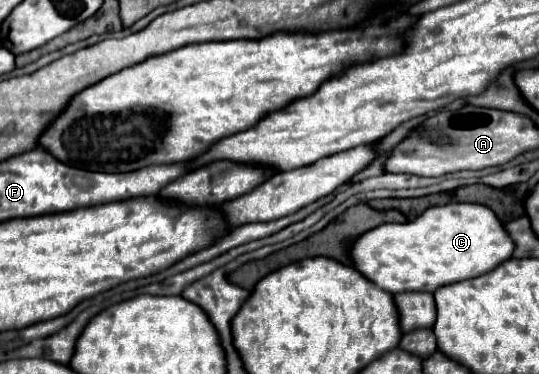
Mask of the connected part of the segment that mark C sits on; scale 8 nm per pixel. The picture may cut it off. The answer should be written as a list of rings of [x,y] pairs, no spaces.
[[[449,203],[431,207],[411,223],[379,225],[351,245],[353,267],[379,289],[397,295],[405,291],[433,293],[441,285],[473,279],[513,253],[513,241],[489,207],[473,203]]]

